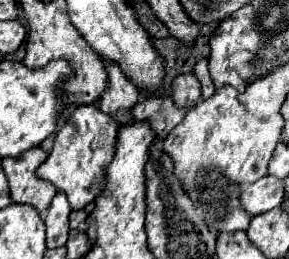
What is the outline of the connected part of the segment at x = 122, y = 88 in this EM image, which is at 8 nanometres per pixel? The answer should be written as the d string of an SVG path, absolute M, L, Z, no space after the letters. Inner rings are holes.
M106 61L108 73L108 89L100 97L100 111L114 115L120 125L132 121L130 109L138 101L138 89L130 83L130 79L122 73L120 65L114 61Z

